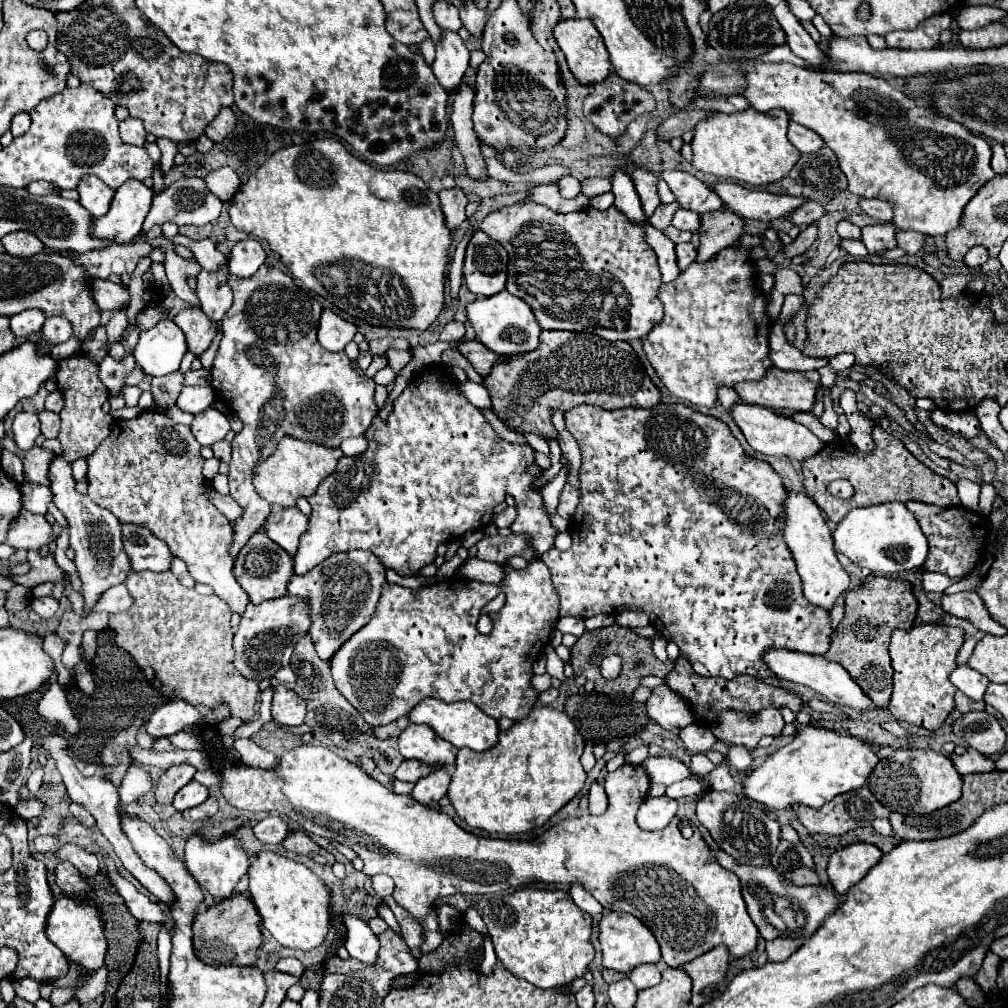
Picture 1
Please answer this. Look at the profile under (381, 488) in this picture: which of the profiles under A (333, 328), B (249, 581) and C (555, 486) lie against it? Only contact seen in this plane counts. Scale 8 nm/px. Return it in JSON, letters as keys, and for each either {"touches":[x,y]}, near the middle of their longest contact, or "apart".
{"A":"apart","B":{"touches":[292,566]},"C":{"touches":[544,502]}}

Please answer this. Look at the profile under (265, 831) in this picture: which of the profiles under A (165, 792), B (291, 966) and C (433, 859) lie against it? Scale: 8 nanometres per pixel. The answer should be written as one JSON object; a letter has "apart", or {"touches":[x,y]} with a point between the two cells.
{"A":"apart","B":"apart","C":{"touches":[280,815]}}

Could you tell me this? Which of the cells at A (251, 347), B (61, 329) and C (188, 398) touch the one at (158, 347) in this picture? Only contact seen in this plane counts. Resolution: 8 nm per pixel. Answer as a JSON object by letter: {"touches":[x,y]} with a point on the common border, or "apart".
{"A":"apart","B":"apart","C":"apart"}

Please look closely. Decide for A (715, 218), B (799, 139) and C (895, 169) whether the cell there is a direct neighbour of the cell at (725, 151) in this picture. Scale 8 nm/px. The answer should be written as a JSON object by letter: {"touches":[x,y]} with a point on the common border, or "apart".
{"A":"apart","B":{"touches":[789,140]},"C":{"touches":[773,108]}}

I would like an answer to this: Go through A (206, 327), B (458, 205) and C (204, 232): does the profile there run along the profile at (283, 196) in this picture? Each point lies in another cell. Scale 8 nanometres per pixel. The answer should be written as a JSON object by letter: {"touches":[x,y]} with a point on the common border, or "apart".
{"A":"apart","B":{"touches":[443,213]},"C":"apart"}

